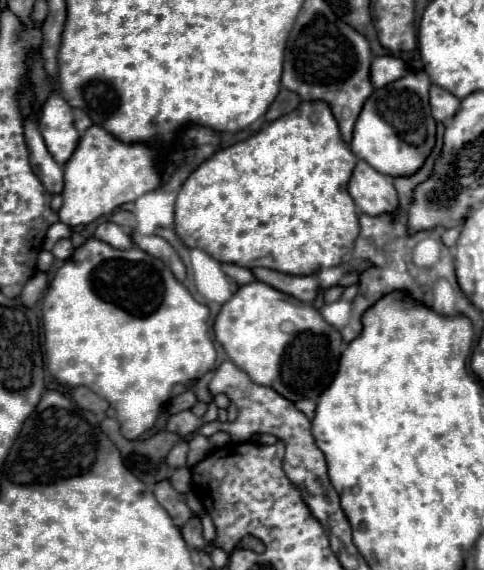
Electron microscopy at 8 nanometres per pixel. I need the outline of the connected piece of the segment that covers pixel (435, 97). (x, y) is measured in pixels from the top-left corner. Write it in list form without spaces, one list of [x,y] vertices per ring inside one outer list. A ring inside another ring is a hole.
[[[431,86],[431,94],[429,94],[429,104],[431,104],[431,114],[437,122],[449,120],[457,108],[459,108],[459,100],[457,96],[453,96],[451,92],[439,88],[439,86]]]

